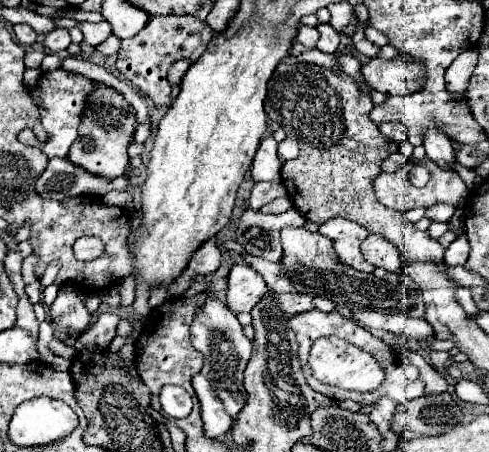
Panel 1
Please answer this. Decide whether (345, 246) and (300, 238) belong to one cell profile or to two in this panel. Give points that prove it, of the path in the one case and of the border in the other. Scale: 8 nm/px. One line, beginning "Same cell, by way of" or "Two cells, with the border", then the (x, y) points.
Two cells, with the border (318, 232), (332, 241), (342, 263), (347, 263), (350, 267), (355, 267), (358, 271), (363, 271), (364, 273), (373, 273)

